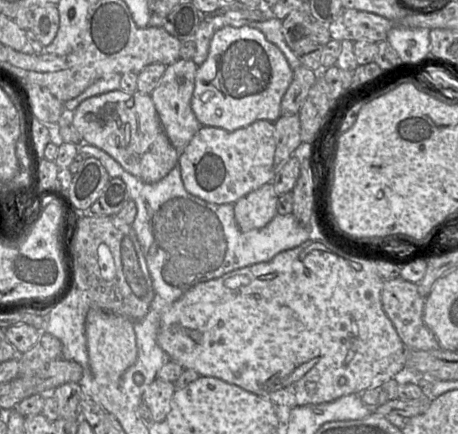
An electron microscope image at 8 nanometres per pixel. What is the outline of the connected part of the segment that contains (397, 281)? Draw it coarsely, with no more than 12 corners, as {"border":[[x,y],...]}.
{"border":[[401,277],[384,281],[385,314],[408,349],[439,348],[425,298]]}

